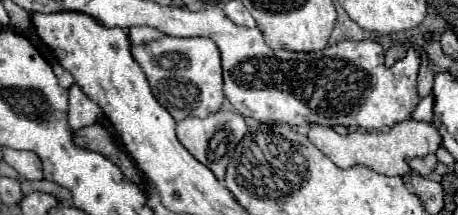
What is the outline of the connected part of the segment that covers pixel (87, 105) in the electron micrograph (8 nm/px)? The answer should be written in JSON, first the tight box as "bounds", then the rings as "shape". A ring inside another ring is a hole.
{"bounds":[68,84,102,130],"shape":[[[76,84],[68,90],[68,124],[72,130],[90,126],[102,118],[102,110]]]}

